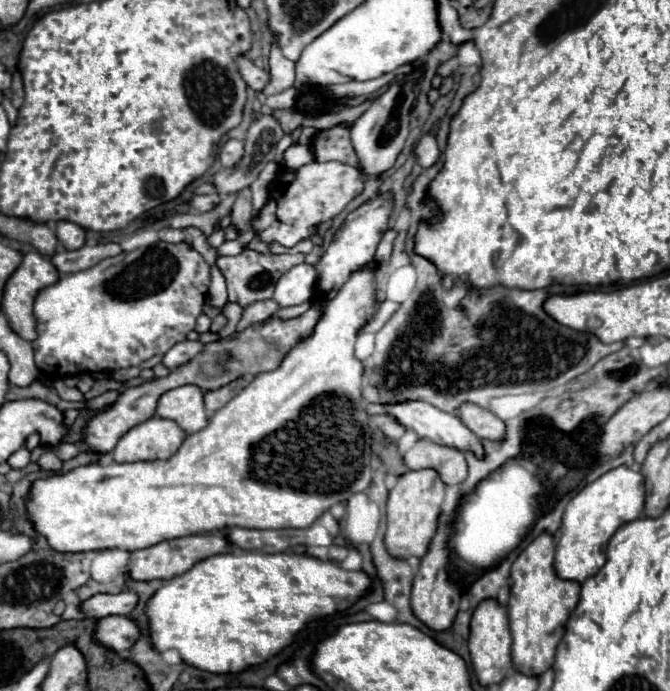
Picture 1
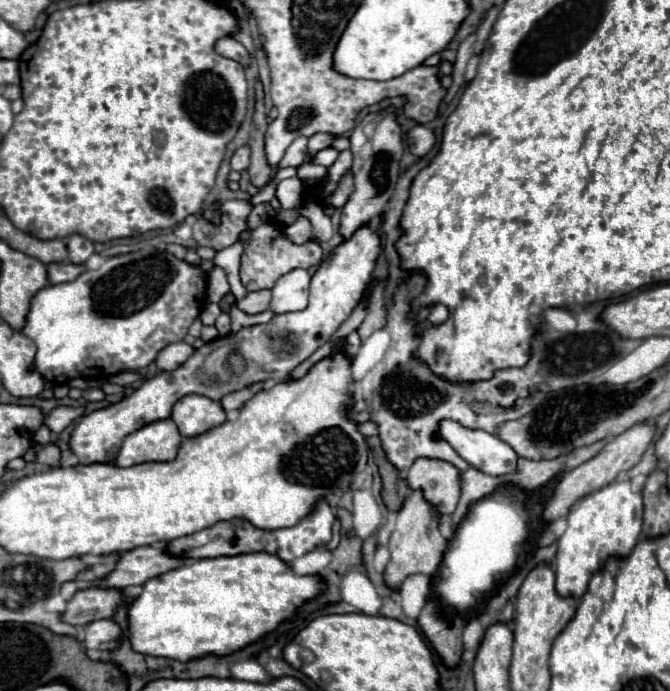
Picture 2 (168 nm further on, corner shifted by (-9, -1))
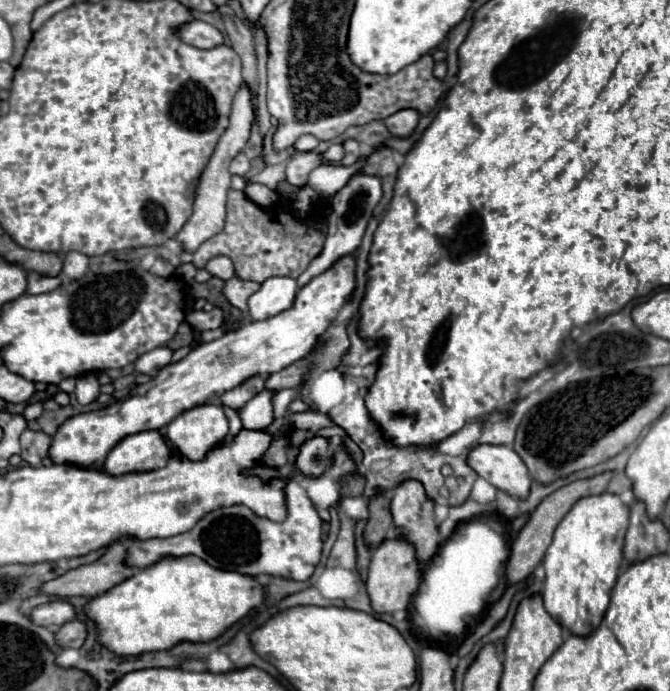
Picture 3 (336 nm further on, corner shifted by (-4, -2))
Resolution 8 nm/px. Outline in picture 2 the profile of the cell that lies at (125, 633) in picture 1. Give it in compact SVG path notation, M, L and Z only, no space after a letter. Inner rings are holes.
M102 619L86 625L84 629L84 647L98 651L114 651L118 647L120 627L112 619Z

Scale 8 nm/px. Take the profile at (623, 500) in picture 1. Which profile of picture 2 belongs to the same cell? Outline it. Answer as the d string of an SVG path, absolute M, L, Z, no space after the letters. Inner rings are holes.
M614 481L604 489L584 497L570 513L568 527L558 539L554 573L556 573L556 591L562 597L580 599L586 593L590 577L594 571L602 571L606 559L626 559L634 549L642 533L642 493L630 489L630 481Z

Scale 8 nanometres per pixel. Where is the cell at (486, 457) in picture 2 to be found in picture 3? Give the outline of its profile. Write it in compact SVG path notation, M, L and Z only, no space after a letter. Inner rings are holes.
M479 444L469 452L467 464L489 484L509 492L511 496L525 498L529 494L529 472L517 452L509 446Z

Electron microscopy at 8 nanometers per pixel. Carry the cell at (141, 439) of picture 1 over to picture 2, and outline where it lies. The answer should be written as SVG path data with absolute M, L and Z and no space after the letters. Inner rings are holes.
M172 419L154 421L130 433L116 457L118 467L132 467L146 461L170 461L176 457L182 435Z

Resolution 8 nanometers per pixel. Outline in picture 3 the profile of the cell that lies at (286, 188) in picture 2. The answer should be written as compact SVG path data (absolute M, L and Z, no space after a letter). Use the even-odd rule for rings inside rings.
M297 152L287 166L287 182L293 186L305 186L311 170L323 162L321 152Z

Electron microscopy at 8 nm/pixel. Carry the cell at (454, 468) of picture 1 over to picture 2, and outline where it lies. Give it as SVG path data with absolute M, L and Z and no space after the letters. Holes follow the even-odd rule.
M416 459L406 473L410 489L420 489L438 515L452 515L460 499L460 473L454 465L434 459Z

